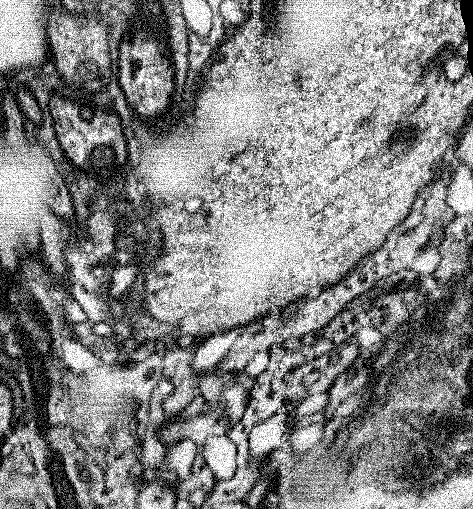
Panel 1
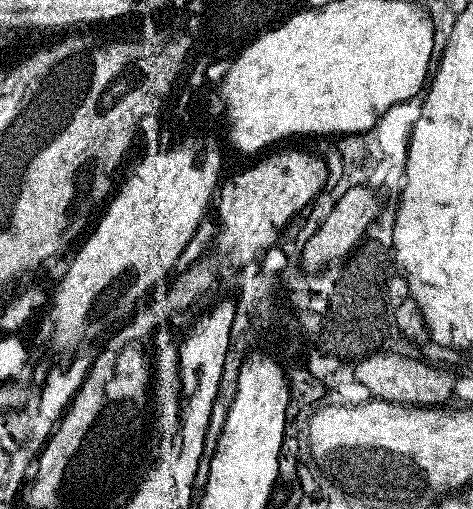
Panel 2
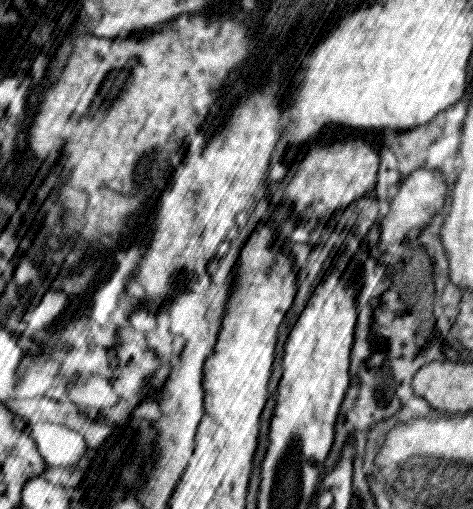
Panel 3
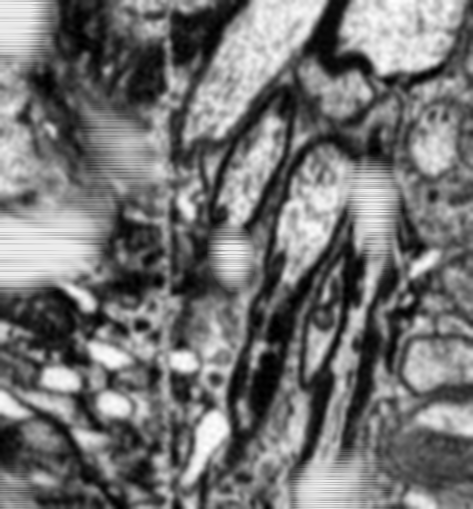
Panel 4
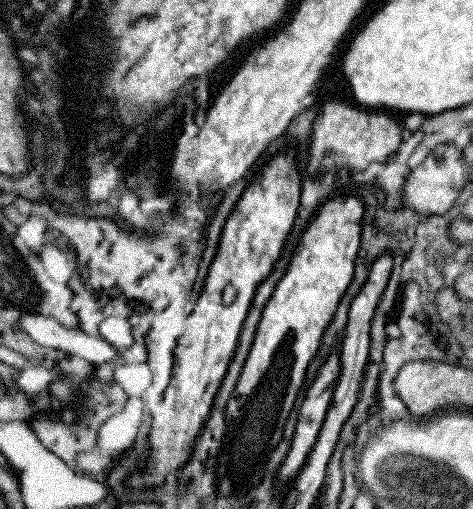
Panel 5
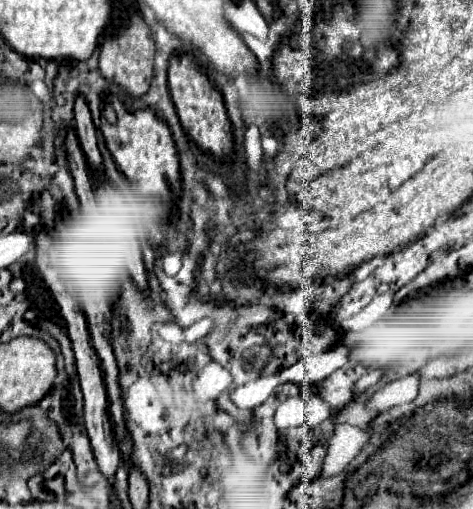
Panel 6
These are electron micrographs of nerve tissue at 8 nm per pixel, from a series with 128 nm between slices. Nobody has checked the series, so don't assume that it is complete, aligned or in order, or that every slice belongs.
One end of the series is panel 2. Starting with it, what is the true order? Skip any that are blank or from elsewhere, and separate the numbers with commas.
2, 3, 5, 4, 6, 1

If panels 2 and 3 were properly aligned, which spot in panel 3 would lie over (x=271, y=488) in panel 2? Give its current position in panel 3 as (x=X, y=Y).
(x=321, y=505)

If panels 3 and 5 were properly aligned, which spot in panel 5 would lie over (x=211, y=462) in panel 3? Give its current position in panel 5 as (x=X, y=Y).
(x=170, y=429)

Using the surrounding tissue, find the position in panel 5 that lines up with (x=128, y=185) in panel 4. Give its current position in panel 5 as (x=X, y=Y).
(x=154, y=182)

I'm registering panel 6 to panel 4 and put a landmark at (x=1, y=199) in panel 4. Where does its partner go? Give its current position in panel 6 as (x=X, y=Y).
(x=471, y=199)

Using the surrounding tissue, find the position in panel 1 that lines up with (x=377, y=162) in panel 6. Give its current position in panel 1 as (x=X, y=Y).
(x=338, y=176)

